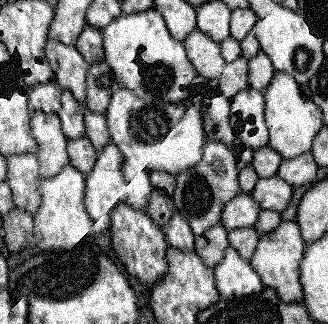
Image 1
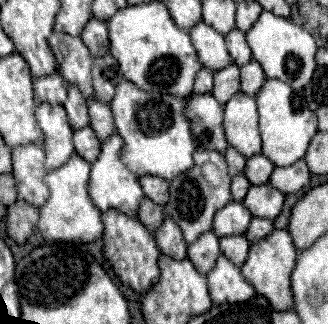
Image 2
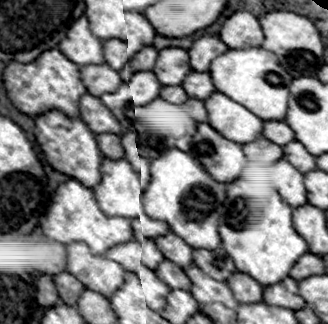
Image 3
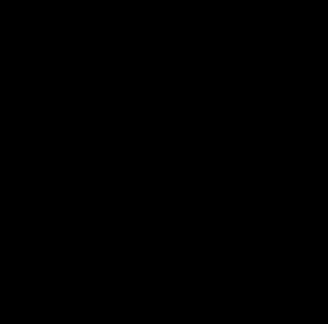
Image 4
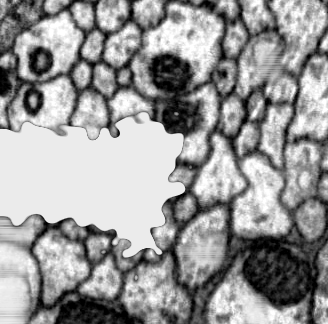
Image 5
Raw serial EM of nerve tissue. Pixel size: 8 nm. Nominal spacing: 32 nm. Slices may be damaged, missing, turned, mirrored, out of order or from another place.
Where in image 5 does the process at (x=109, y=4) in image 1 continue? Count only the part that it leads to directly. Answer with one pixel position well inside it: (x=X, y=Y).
(x=222, y=0)

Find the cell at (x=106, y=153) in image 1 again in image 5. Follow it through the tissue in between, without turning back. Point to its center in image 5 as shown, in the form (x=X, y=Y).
(x=217, y=180)

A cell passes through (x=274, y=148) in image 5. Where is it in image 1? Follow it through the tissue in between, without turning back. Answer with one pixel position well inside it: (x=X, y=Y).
(x=45, y=126)

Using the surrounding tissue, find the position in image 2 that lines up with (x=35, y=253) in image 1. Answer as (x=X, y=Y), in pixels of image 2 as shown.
(x=42, y=245)

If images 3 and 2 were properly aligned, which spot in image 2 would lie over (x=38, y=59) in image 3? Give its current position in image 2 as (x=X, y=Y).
(x=193, y=315)

